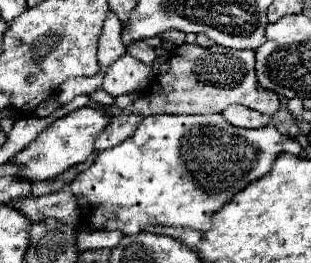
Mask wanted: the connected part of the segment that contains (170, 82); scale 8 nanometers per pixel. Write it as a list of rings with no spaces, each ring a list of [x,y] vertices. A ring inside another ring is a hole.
[[[182,44],[176,46],[170,54],[170,70],[166,76],[158,76],[148,92],[136,98],[126,110],[114,106],[100,106],[110,114],[108,128],[98,136],[96,150],[104,150],[116,146],[130,138],[138,124],[146,116],[154,114],[216,114],[232,104],[242,104],[246,108],[258,110],[262,114],[274,116],[280,110],[278,94],[260,86],[254,70],[254,50],[234,50],[234,48],[202,48],[198,44]]]

